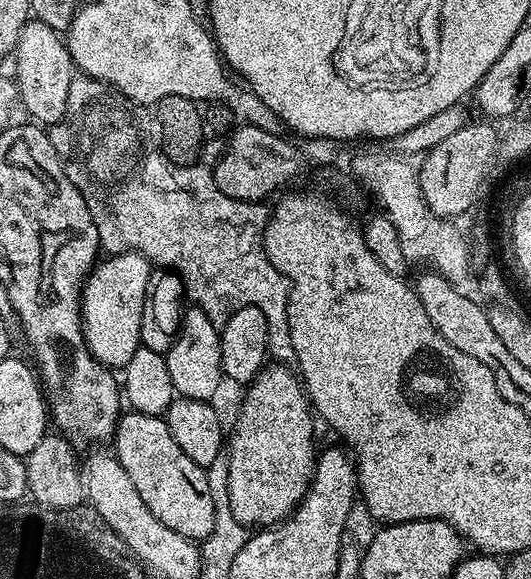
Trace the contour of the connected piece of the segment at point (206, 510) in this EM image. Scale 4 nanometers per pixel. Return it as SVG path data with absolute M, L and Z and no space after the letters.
M133 411L123 412L118 418L118 429L114 432L112 449L124 467L124 471L128 471L132 483L136 483L136 491L140 491L140 499L144 499L148 511L152 511L152 515L156 515L156 519L160 519L164 527L189 537L195 543L201 543L210 536L210 532L214 529L215 512L207 470L201 465L192 463L192 459L188 459L188 455L180 451L180 443L172 439L172 431L161 416L153 417L147 413Z

